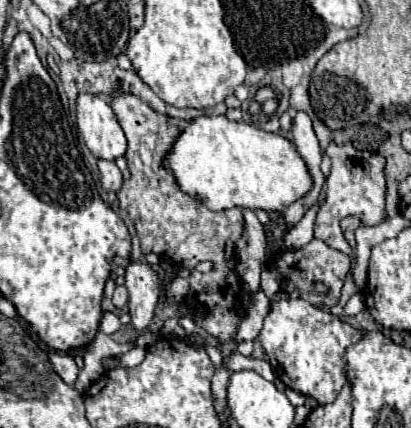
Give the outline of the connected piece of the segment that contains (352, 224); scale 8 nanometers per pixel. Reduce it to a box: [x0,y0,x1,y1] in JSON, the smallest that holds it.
[342,217,362,250]

